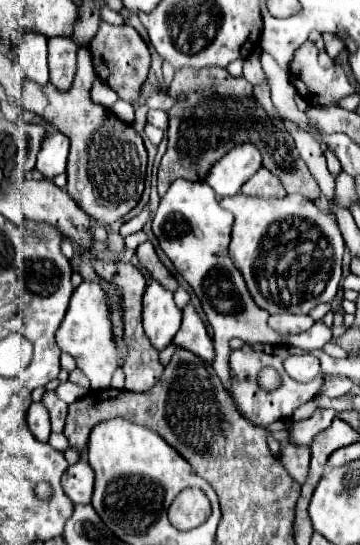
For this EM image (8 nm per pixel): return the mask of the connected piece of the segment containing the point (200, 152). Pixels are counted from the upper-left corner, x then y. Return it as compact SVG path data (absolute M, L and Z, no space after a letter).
M181 67L175 71L175 79L169 85L171 95L187 95L185 101L179 101L169 111L169 129L167 129L167 153L159 165L159 195L163 197L169 185L175 179L189 181L205 181L211 167L231 151L231 147L251 141L259 147L263 155L263 167L267 167L273 175L281 179L287 187L287 193L301 193L309 201L317 201L321 197L319 185L309 173L305 161L301 159L293 137L285 131L281 121L269 119L263 107L251 95L253 87L243 77L231 77L221 67Z

